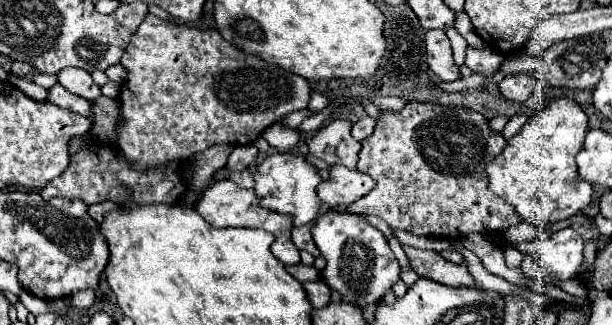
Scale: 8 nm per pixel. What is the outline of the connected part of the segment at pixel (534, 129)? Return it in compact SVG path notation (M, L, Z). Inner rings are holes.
M568 96L550 100L542 112L526 120L522 130L508 140L508 146L498 158L488 164L490 190L512 204L524 222L542 230L550 222L578 214L592 198L592 186L580 180L576 170L576 154L584 146L586 132L588 116L576 100Z

